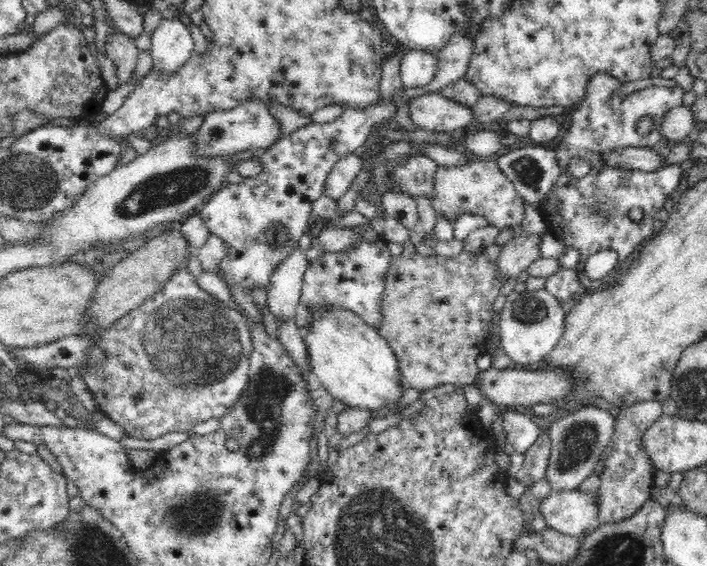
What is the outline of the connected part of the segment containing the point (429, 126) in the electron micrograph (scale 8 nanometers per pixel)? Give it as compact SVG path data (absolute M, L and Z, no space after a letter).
M439 92L426 93L414 97L409 104L409 116L418 129L437 133L453 132L469 126L474 118L474 111L470 105L462 105Z

